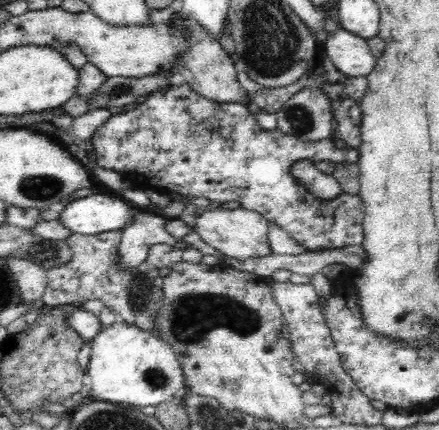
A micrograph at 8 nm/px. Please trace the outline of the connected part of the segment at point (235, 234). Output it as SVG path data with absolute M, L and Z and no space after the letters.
M238 207L204 211L196 217L194 230L206 244L214 246L230 258L246 260L246 258L260 258L260 256L273 253L268 244L268 221L254 210Z

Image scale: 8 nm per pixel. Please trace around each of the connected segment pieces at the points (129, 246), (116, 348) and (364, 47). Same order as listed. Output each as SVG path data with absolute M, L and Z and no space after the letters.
M137 210L126 229L122 230L118 246L118 271L138 269L146 264L151 246L171 245L184 250L189 246L174 238L166 229L167 218L148 210Z
M113 323L101 330L91 341L91 352L87 373L92 384L92 399L116 402L116 404L130 405L143 408L158 406L169 398L177 396L183 391L184 370L182 370L176 351L158 335L128 323Z
M341 27L333 34L323 36L320 45L334 67L346 77L368 77L376 67L377 59L371 54L367 40L359 35L351 34Z

